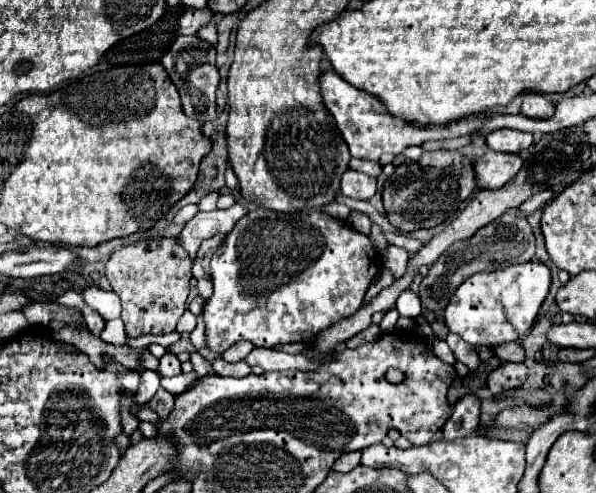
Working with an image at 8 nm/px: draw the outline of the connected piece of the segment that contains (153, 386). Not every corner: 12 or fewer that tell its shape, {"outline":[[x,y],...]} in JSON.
{"outline":[[155,371],[141,373],[137,403],[147,403],[159,389]]}

